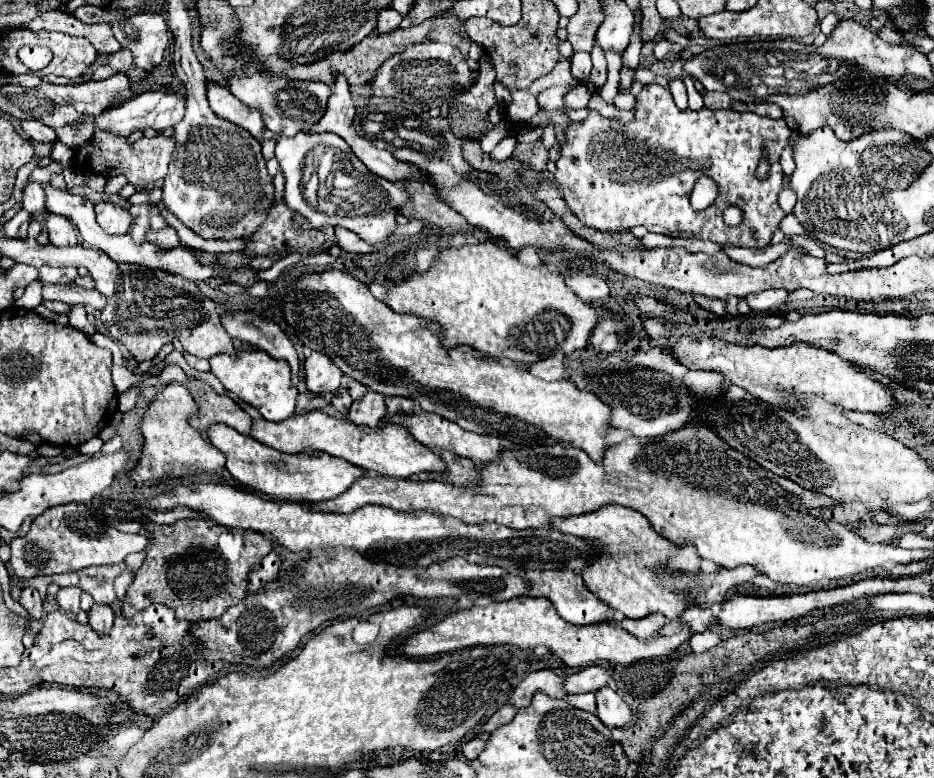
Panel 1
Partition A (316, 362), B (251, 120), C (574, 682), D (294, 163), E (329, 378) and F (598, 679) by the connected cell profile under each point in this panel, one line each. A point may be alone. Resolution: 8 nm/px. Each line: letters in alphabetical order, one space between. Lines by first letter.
A E
B
C F
D

